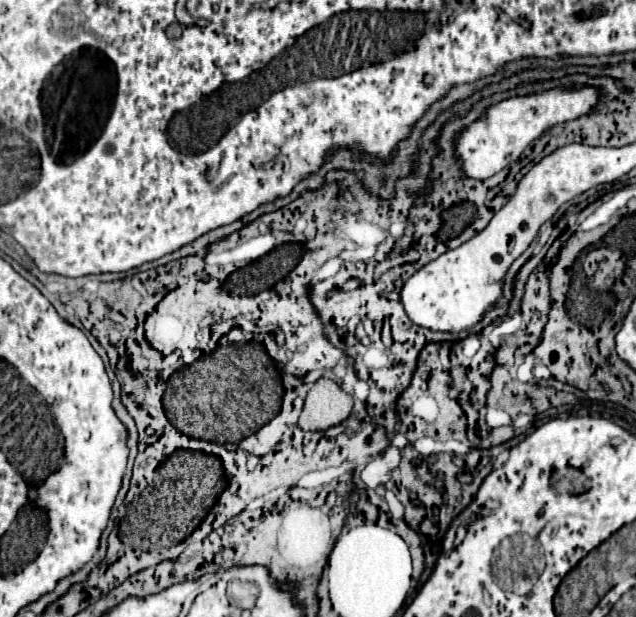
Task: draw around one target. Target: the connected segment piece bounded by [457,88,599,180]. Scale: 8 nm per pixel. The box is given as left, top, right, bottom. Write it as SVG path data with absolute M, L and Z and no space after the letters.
M553 88L525 98L509 98L489 108L481 120L473 122L457 136L457 156L465 162L463 164L465 176L475 180L491 178L511 162L519 160L523 150L533 140L537 140L545 130L549 130L555 124L575 120L583 114L593 112L597 102L599 102L599 92L595 88L583 88L583 90Z

